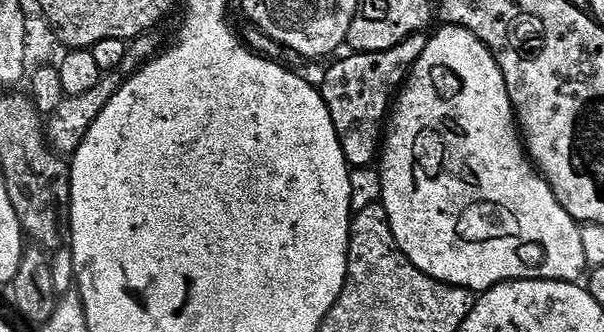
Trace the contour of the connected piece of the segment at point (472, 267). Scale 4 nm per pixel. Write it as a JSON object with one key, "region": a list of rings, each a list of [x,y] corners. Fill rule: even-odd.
{"region":[[[444,25],[439,29],[441,31],[433,39],[429,38],[425,42],[424,52],[412,66],[412,74],[403,84],[391,108],[390,118],[386,123],[386,134],[382,139],[382,150],[378,155],[378,180],[380,182],[378,199],[384,208],[388,227],[396,238],[397,247],[400,248],[404,258],[424,272],[428,278],[444,285],[465,288],[472,293],[483,293],[492,287],[497,287],[500,283],[515,283],[518,279],[577,282],[581,278],[579,275],[583,273],[584,267],[586,268],[580,237],[581,228],[576,220],[566,213],[566,209],[562,209],[554,193],[538,174],[537,168],[530,162],[525,144],[514,126],[514,112],[512,103],[508,100],[504,78],[495,61],[492,60],[492,54],[462,26]]]}

